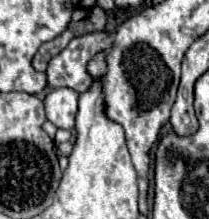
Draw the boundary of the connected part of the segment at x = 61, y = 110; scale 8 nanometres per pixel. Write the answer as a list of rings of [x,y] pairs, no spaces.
[[[56,88],[46,96],[44,106],[48,120],[56,128],[74,130],[74,120],[78,114],[78,92],[72,88]]]

